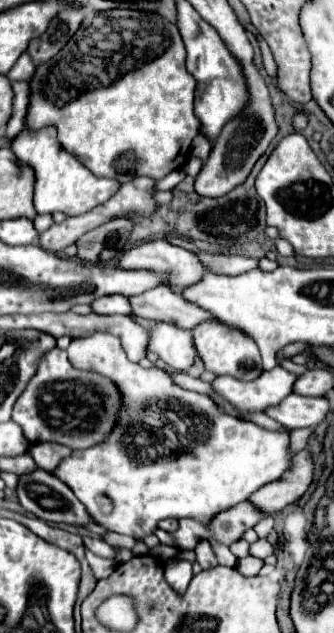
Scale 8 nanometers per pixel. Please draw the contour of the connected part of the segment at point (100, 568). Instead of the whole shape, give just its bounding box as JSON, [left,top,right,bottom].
[85,548,116,580]

